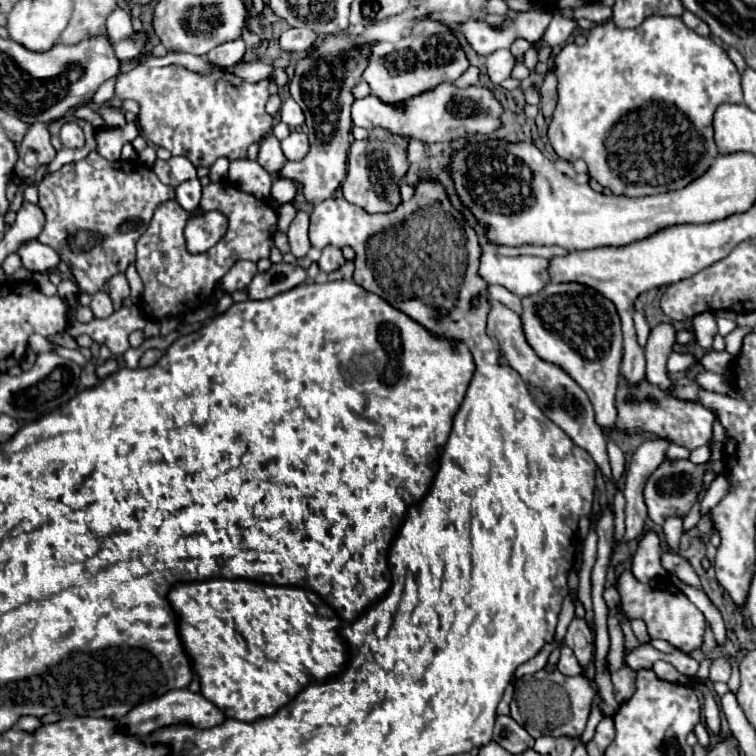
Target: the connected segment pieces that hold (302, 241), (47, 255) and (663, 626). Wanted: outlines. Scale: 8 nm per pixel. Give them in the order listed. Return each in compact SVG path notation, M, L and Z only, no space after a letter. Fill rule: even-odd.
M297 211L297 217L291 221L289 231L287 231L287 239L289 239L289 245L291 245L291 253L295 257L305 257L307 251L311 249L307 231L309 231L309 213Z
M29 241L25 245L19 247L19 257L23 261L23 267L31 273L45 273L45 271L55 271L55 267L59 265L59 255L49 247L35 241Z
M625 569L617 579L617 591L621 595L621 613L633 621L643 619L647 623L651 639L669 641L675 649L691 655L695 649L701 649L705 635L705 617L703 613L679 591L669 577L655 577L647 583L641 583L633 577L631 569Z

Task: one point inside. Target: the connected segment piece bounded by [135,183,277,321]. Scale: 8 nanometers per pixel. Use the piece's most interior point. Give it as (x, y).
(175, 281)

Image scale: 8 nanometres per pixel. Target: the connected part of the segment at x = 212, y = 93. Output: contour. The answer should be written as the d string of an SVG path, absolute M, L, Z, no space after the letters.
M181 65L137 67L119 75L115 95L139 103L139 127L151 145L183 155L195 167L211 167L219 157L229 161L245 159L247 147L271 131L273 117L265 111L271 79L273 75L249 83L227 69L201 75Z

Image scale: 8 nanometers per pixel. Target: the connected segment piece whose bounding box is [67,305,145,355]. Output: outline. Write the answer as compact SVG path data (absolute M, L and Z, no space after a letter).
M121 307L107 319L93 319L89 323L73 321L67 329L71 337L89 335L95 343L105 345L113 355L123 355L129 349L129 335L145 327L145 317L139 307Z

